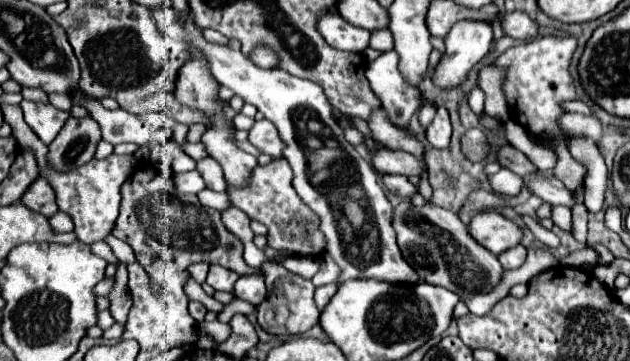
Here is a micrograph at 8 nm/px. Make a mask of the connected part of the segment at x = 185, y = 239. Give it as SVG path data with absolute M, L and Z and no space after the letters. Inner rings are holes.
M140 163L132 177L128 177L128 181L122 185L120 215L116 219L112 235L126 241L134 249L136 261L140 261L140 265L152 275L154 283L164 283L170 275L182 273L188 265L198 261L218 263L230 271L236 271L238 275L256 273L256 269L250 269L242 257L242 241L224 229L220 211L200 205L196 195L170 191L162 193L162 189L154 191L156 187L152 187L150 179L156 177L156 167L152 165L148 167L148 179L142 173L146 171ZM226 245L232 245L232 251L228 251Z

